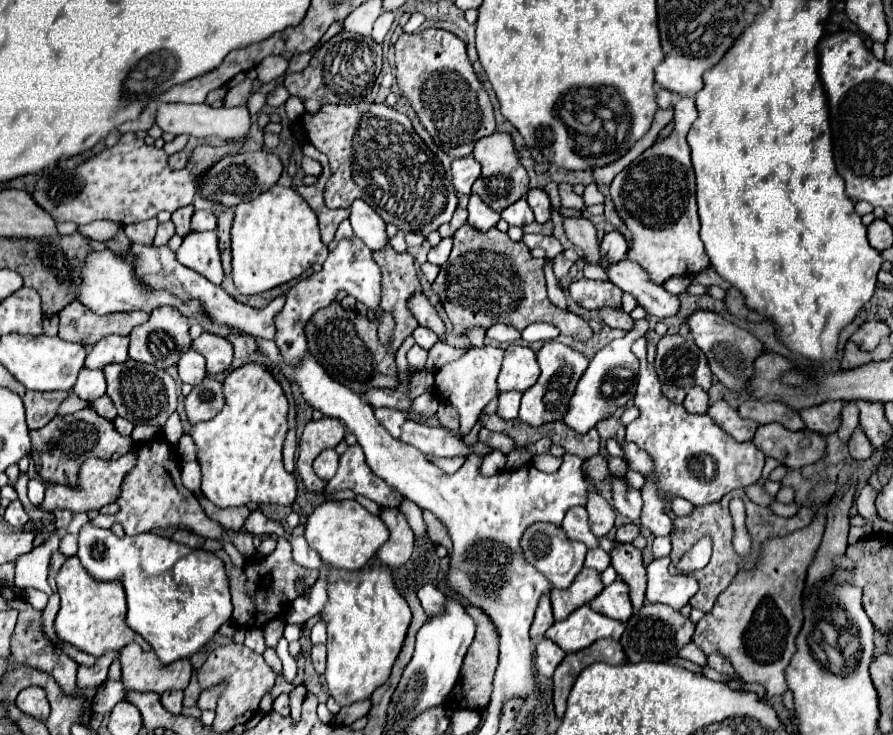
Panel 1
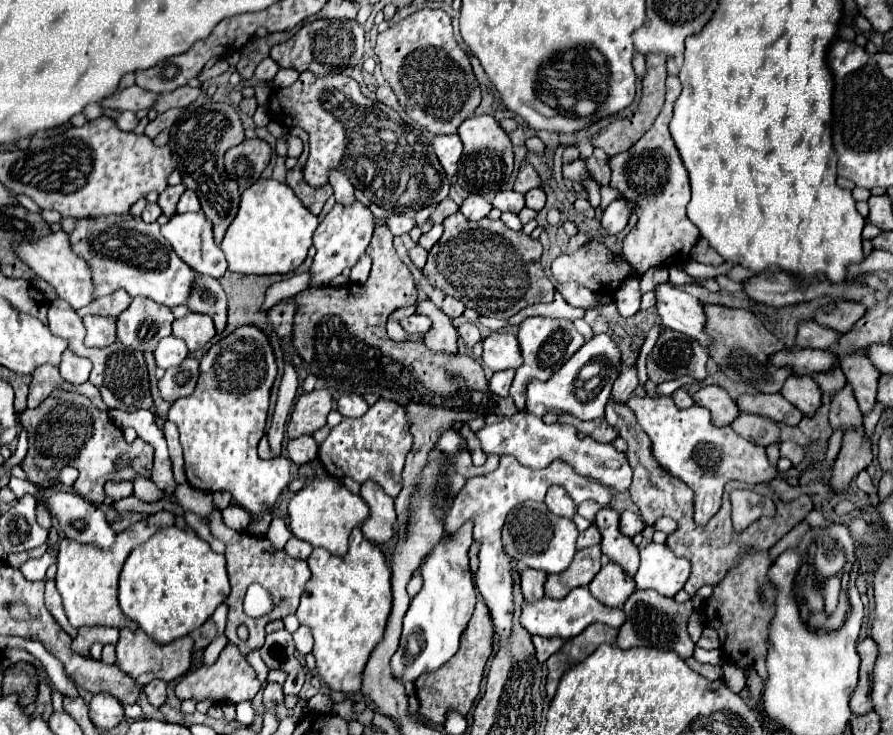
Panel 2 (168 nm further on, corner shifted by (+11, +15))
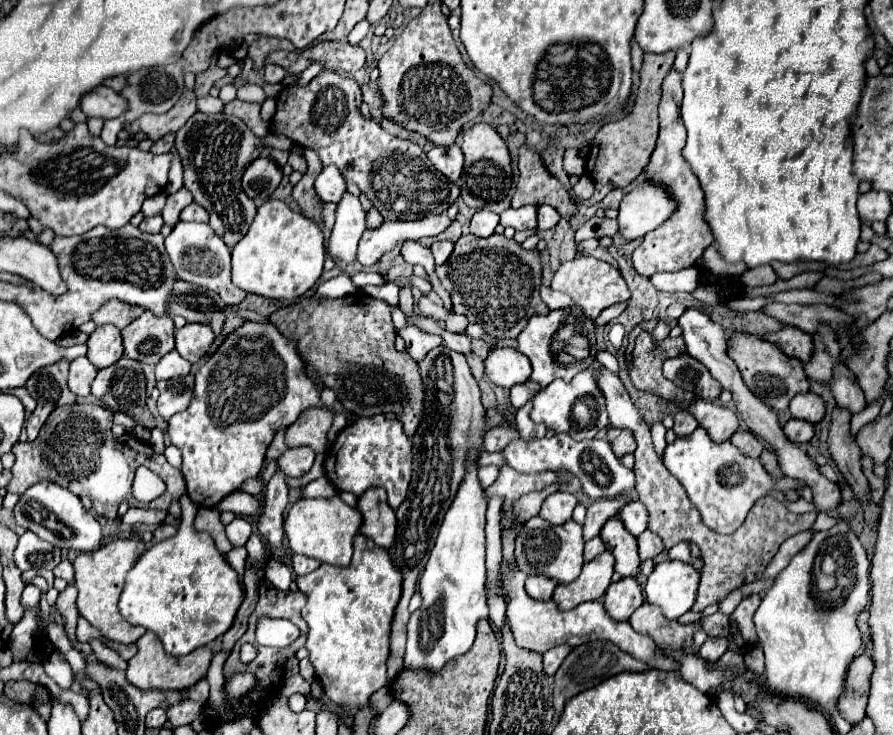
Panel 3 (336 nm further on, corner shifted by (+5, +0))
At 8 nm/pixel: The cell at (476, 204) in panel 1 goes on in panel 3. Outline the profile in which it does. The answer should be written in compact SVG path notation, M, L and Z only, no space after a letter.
M479 210L475 212L475 216L471 218L471 234L479 236L479 238L487 238L495 232L499 224L499 214L491 212L491 210Z

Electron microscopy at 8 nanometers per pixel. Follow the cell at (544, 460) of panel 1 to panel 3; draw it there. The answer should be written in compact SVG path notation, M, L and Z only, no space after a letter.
M617 498L617 500L599 500L599 502L593 502L589 508L587 508L587 520L583 524L583 540L591 540L595 536L599 536L603 524L615 516L619 504L627 504L629 500L627 498Z

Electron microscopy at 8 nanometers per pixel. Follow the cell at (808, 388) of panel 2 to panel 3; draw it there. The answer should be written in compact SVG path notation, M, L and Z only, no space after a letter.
M813 392L797 394L797 396L791 400L789 408L791 408L793 418L803 418L803 420L807 420L807 422L811 422L811 424L819 424L819 422L823 420L823 416L825 416L825 404L823 404L823 400L821 400L817 394L813 394Z

